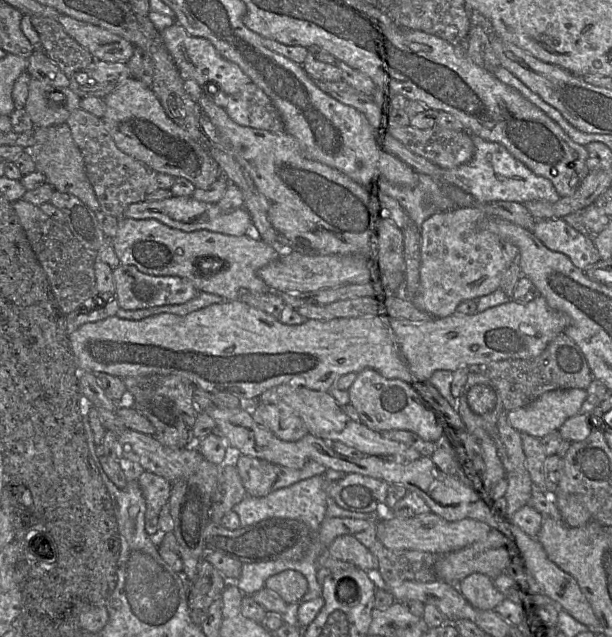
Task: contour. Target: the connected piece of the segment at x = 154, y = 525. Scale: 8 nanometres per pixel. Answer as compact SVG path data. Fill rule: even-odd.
M148 471L141 473L138 482L146 501L145 530L154 539L159 536L159 515L169 501L171 483Z

